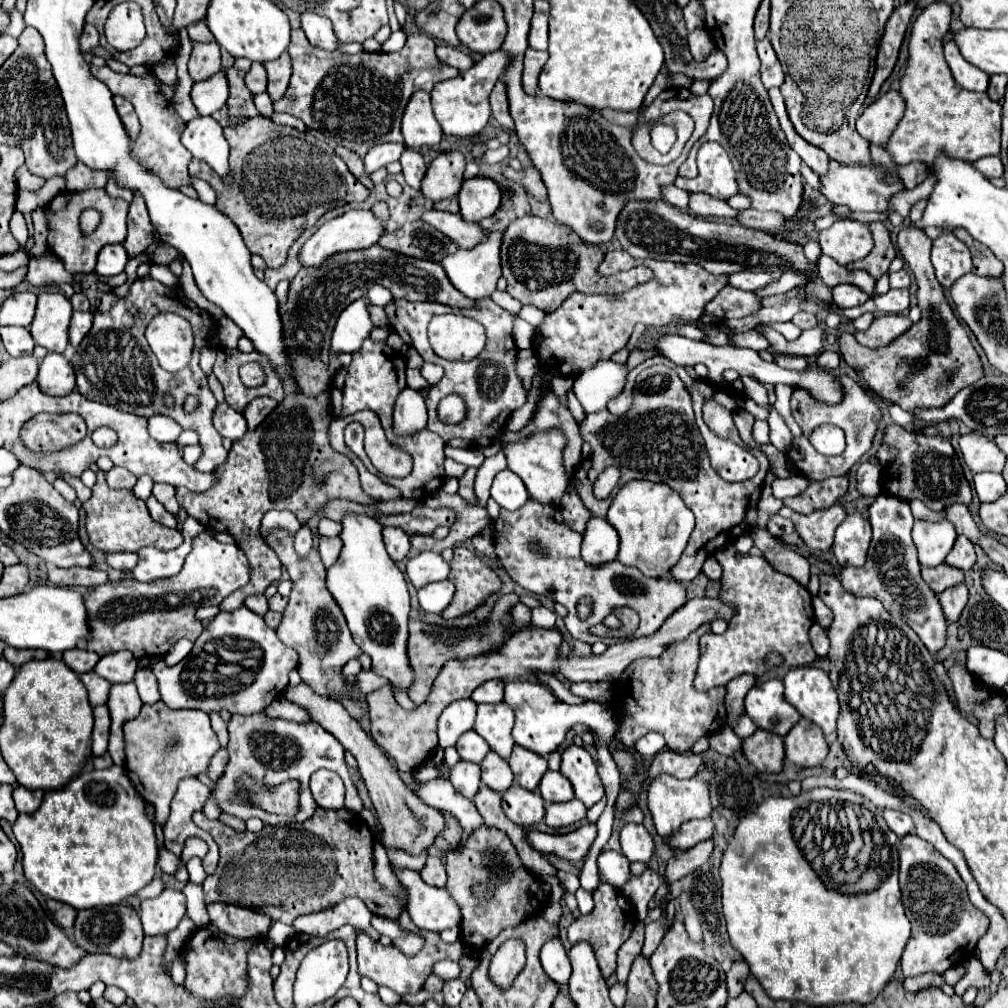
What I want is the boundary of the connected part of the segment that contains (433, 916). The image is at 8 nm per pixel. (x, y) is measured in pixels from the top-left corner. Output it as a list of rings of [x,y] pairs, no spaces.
[[[396,870],[396,876],[408,890],[408,912],[412,904],[412,922],[418,928],[442,932],[460,924],[460,908],[446,888],[428,886],[412,870]]]

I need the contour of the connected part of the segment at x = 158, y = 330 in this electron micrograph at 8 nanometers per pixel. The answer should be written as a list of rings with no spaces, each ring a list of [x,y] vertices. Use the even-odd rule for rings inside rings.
[[[158,314],[146,328],[146,340],[164,370],[178,372],[188,364],[194,344],[192,328],[178,314]]]

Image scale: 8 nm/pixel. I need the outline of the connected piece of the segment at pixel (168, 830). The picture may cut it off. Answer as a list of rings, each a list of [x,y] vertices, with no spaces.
[[[184,778],[178,784],[178,792],[172,798],[172,806],[170,806],[170,816],[164,824],[164,846],[180,856],[186,838],[198,836],[208,844],[208,854],[202,858],[204,870],[206,874],[214,874],[216,870],[216,862],[218,862],[218,846],[212,840],[212,836],[206,830],[200,830],[194,822],[192,822],[192,814],[196,810],[202,810],[204,802],[210,796],[210,788],[204,786],[202,782],[198,782],[196,778]]]

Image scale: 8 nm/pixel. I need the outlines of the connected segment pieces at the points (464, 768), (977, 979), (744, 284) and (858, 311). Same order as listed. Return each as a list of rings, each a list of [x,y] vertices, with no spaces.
[[[460,760],[452,770],[450,778],[456,792],[460,792],[466,798],[474,798],[474,794],[480,790],[480,766],[474,762]]]
[[[973,956],[964,962],[963,965],[966,968],[966,976],[954,986],[954,990],[956,990],[958,996],[962,996],[968,990],[968,986],[978,988],[978,990],[987,987],[987,983],[989,984],[990,982],[990,976],[985,974],[983,966],[979,966],[979,959]]]
[[[736,272],[728,274],[728,284],[738,290],[758,290],[772,282],[772,276],[768,272]]]
[[[890,289],[884,296],[864,302],[858,308],[838,310],[840,316],[854,320],[866,312],[886,312],[886,314],[900,314],[910,307],[910,293],[907,289]]]

